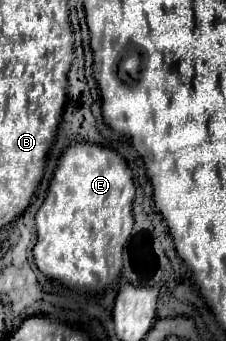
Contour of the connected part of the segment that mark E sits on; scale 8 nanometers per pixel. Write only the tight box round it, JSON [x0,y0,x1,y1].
[34,143,134,291]

